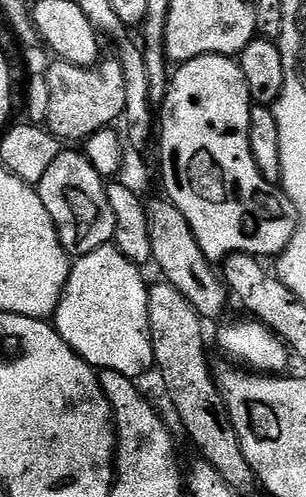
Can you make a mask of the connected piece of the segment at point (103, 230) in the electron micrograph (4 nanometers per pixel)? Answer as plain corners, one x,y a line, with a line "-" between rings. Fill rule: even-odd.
61,150
54,165
46,169
46,177
42,177
38,190
42,205
46,205
46,213
50,213
50,221
54,221
60,243
69,256
94,253
94,249
107,247
115,240
114,211
106,197
106,179
94,169
87,154

